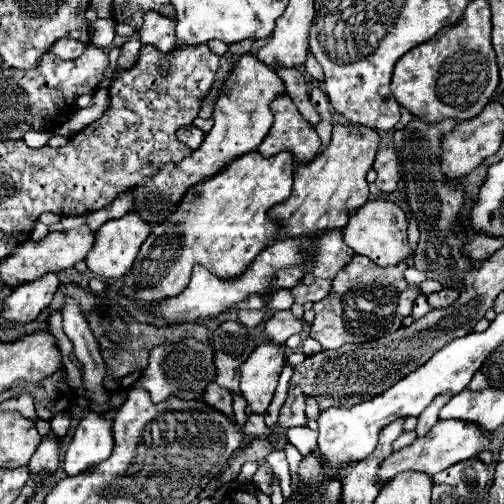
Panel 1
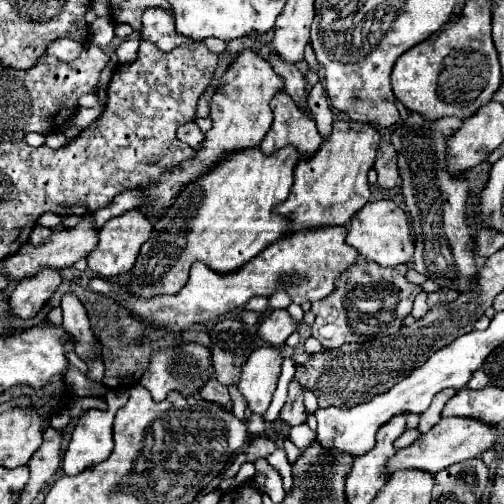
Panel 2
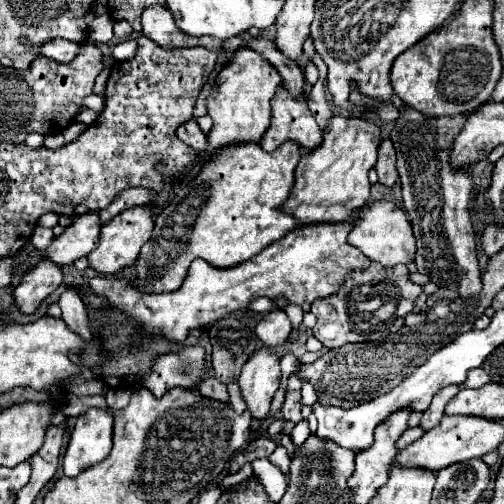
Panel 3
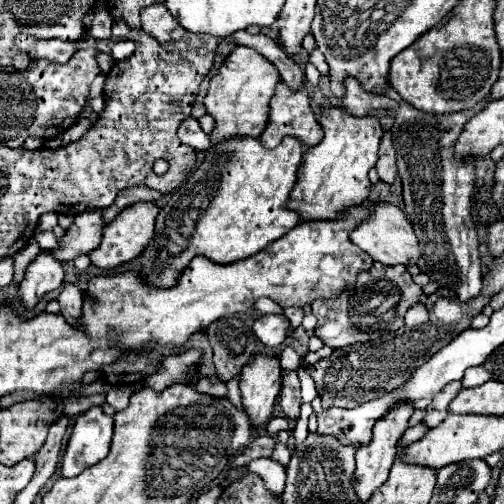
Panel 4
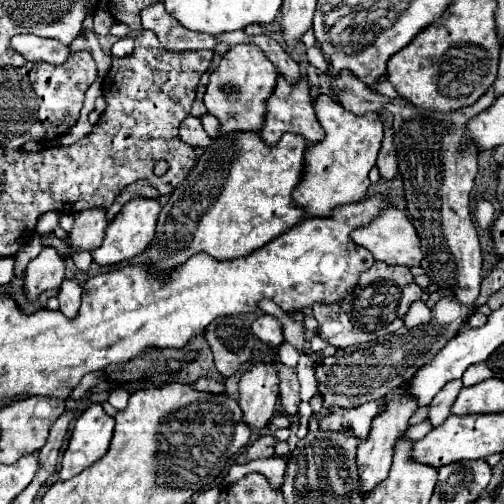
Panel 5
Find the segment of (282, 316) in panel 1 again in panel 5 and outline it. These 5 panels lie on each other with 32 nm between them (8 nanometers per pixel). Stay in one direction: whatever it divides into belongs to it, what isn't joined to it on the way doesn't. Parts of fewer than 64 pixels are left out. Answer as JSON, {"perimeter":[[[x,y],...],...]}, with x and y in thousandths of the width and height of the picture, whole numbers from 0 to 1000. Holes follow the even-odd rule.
{"perimeter":[[[520,623],[504,635],[500,659],[540,694],[548,694],[563,679],[556,635],[544,635],[544,627],[532,627],[532,623]]]}

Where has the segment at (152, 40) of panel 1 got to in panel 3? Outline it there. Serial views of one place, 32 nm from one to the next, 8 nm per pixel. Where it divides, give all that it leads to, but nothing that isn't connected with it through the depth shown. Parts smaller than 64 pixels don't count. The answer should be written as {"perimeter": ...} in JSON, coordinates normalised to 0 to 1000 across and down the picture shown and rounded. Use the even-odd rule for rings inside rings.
{"perimeter":[[[298,12],[282,24],[282,67],[306,79],[317,95],[325,99],[345,99],[345,95],[373,95],[373,91],[413,91],[417,99],[440,99],[444,83],[405,71],[405,75],[385,75],[369,71],[365,63],[353,63],[349,44],[341,40],[341,28],[325,12]]]}

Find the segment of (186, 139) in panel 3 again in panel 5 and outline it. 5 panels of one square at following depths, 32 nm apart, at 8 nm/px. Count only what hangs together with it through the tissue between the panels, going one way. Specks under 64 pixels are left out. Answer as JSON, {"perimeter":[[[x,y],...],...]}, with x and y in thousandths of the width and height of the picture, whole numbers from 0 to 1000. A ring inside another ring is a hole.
{"perimeter":[[[373,230],[361,246],[357,246],[357,262],[353,262],[357,278],[365,278],[377,290],[393,290],[393,294],[413,294],[413,286],[421,282],[421,274],[405,262],[397,234]]]}

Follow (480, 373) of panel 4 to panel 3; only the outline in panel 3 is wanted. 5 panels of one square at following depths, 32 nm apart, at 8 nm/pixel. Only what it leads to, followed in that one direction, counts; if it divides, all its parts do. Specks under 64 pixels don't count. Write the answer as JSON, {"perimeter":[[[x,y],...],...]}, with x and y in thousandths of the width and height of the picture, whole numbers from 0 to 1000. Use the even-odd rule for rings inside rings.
{"perimeter":[[[940,730],[929,738],[929,754],[921,758],[921,770],[956,770],[972,758],[972,746],[956,730]]]}

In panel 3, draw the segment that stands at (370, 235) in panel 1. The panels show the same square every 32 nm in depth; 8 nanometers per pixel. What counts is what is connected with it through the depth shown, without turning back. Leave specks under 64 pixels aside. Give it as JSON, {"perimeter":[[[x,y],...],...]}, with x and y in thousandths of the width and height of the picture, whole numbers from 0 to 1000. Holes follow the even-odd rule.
{"perimeter":[[[754,397],[726,405],[710,433],[698,440],[698,456],[690,464],[690,484],[706,488],[722,508],[758,528],[786,528],[786,524],[813,524],[825,508],[825,472],[817,464],[813,440],[806,440],[806,425],[782,401]]]}

